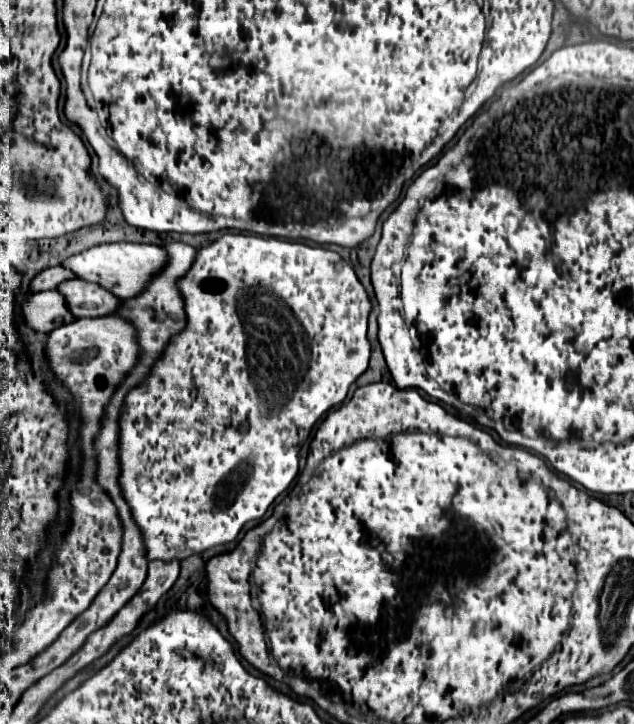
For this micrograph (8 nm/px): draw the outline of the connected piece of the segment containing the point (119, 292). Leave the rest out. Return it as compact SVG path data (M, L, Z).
M102 243L96 247L90 247L78 255L68 257L62 267L76 273L78 279L84 279L88 283L96 283L104 287L106 291L114 293L116 297L132 297L132 293L140 293L144 289L144 281L164 265L164 249L158 245L146 245L146 243Z

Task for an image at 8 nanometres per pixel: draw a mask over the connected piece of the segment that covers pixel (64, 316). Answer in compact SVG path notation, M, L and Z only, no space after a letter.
M56 291L32 293L22 305L22 317L32 331L50 333L58 325L74 321L72 313L64 309L64 301Z

